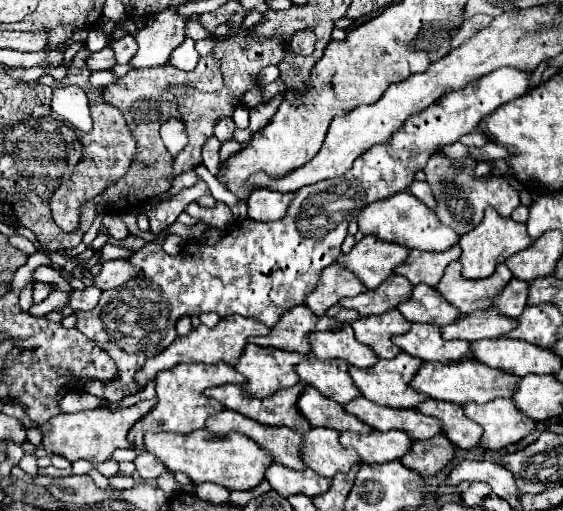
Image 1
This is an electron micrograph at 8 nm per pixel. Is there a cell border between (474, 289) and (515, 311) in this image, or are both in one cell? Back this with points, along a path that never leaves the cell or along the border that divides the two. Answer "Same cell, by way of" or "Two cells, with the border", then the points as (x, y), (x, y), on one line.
Two cells, with the border (493, 306), (493, 300), (495, 300), (495, 298), (503, 291), (503, 288), (506, 287), (506, 285), (513, 278)

